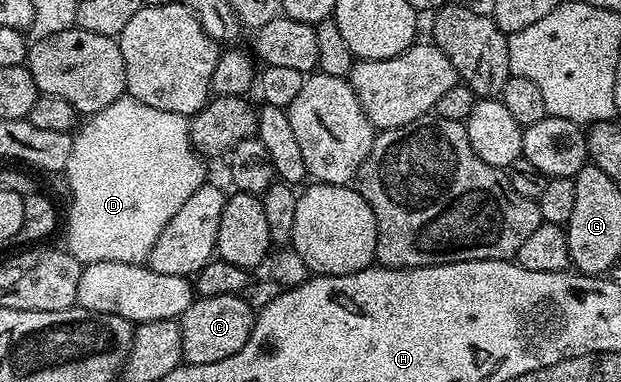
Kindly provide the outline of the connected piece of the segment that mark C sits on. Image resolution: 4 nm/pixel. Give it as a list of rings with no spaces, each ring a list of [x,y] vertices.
[[[238,294],[226,296],[197,297],[178,319],[182,332],[182,356],[190,366],[218,364],[226,356],[235,356],[250,340],[250,332],[256,323],[257,311],[247,302],[247,297]]]

